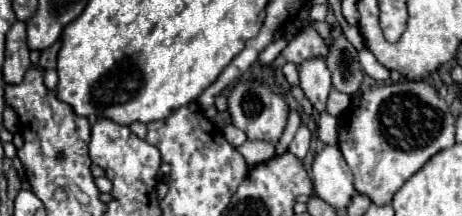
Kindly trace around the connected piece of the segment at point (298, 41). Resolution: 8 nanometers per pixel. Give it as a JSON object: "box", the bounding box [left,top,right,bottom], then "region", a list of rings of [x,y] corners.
{"box":[273,26,327,68],"region":[[[305,26],[293,38],[293,42],[289,42],[289,46],[279,54],[279,58],[273,62],[273,68],[281,68],[285,62],[301,64],[309,56],[325,56],[325,54],[327,54],[325,40],[311,26]]]}

